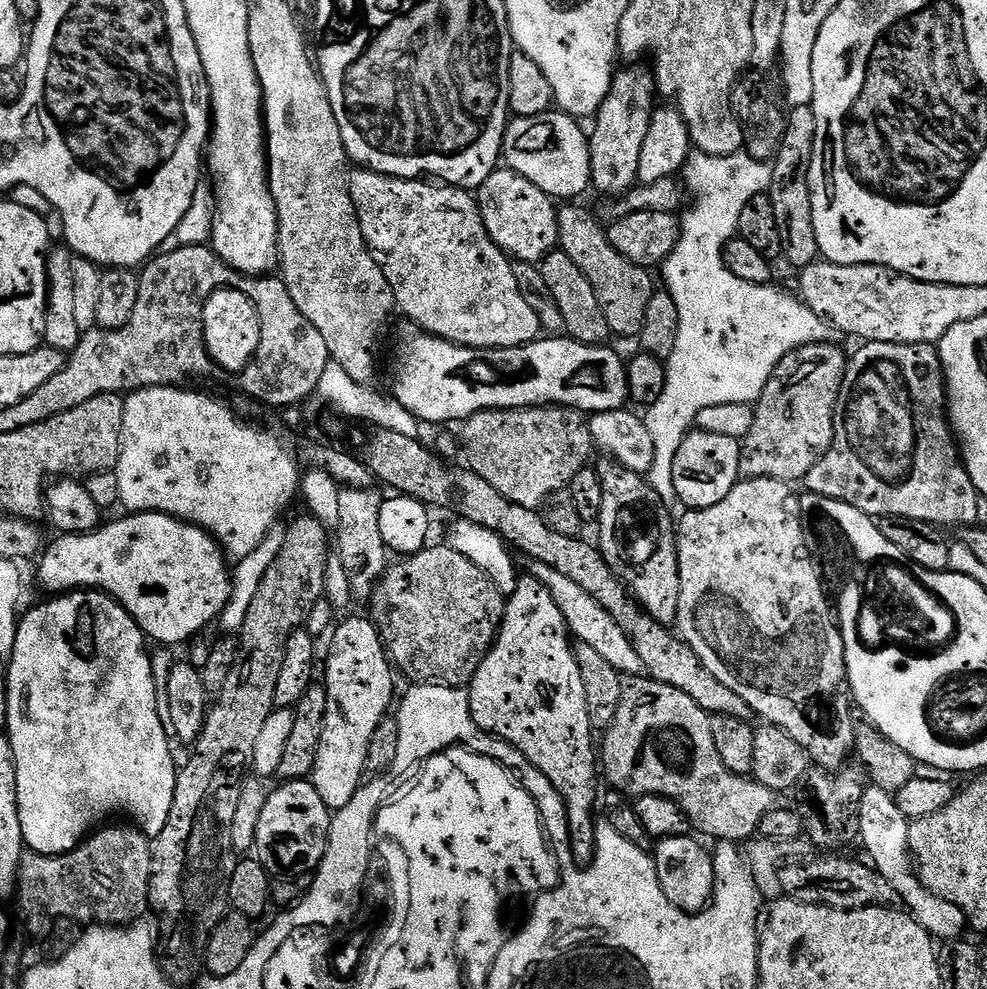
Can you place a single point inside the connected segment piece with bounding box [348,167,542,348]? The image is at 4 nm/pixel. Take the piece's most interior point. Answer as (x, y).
(448, 275)

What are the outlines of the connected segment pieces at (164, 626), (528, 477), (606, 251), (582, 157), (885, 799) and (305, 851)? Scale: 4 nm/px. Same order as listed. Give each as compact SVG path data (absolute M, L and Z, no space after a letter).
M134 512L124 514L121 520L116 520L113 524L108 524L108 522L101 523L100 527L95 528L92 532L83 534L60 534L55 538L57 540L53 544L51 541L43 549L42 555L38 560L38 563L40 563L40 584L48 591L48 594L63 594L77 590L99 590L101 592L107 592L109 596L115 598L129 612L134 618L134 622L138 622L138 626L144 631L145 637L149 641L157 640L157 645L187 645L189 641L199 637L203 633L200 631L207 624L214 623L223 614L224 607L232 600L232 580L228 577L228 567L230 567L230 564L224 555L223 548L220 547L217 540L205 528L200 528L197 524L187 524L185 520L179 520L170 514L162 514L161 512Z
M541 406L538 408L495 408L494 410L486 410L474 414L468 420L463 421L464 440L462 436L462 456L466 459L467 467L472 469L474 474L478 474L478 478L490 482L490 486L494 486L494 490L498 490L498 494L502 494L502 498L510 498L512 504L518 506L526 506L527 508L539 509L543 505L546 498L550 498L550 494L555 492L563 492L569 487L574 478L574 474L578 474L578 470L582 470L589 463L588 460L594 453L594 445L592 443L592 435L588 429L588 420L585 413L577 412L574 408L562 408L559 406Z
M568 202L557 211L558 248L565 252L586 274L586 282L594 286L594 295L598 298L598 306L602 306L602 314L606 314L609 333L615 336L639 337L646 317L646 308L654 293L652 286L653 273L647 268L639 268L634 262L622 258L614 246L610 246L605 225L598 219L595 211L587 212L579 208L579 203Z
M549 110L537 116L518 116L509 123L504 131L503 159L507 167L513 168L522 178L530 178L538 190L555 198L560 202L568 202L573 198L580 198L584 191L590 188L591 180L591 150L589 137L580 129L581 121L575 116L569 116L567 112Z
M865 787L860 803L859 843L864 844L865 850L868 851L867 859L872 867L879 870L882 878L886 878L886 882L890 882L894 890L898 890L903 907L933 938L940 942L961 939L966 932L966 921L958 906L930 894L930 890L922 886L915 874L912 853L908 851L909 823L902 810L898 810L893 793L881 788Z
M311 779L290 780L276 787L280 788L269 791L258 822L255 859L272 876L315 873L332 838L333 813L322 802L318 790L314 790Z

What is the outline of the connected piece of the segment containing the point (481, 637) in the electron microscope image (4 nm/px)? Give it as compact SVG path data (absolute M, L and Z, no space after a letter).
M426 546L420 552L393 563L372 590L370 619L380 631L380 639L395 667L400 668L412 682L435 682L448 688L471 685L478 666L491 650L500 632L506 596L498 586L469 558L449 546Z

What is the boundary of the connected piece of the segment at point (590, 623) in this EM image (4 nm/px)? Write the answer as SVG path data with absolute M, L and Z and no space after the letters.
M531 561L530 567L532 567L530 575L538 582L542 582L542 586L546 586L546 590L550 590L554 602L558 602L558 610L562 610L562 618L566 622L569 633L579 643L591 646L603 660L610 662L610 666L614 666L614 670L618 670L624 676L639 676L644 672L642 658L638 658L634 646L630 646L630 638L626 638L626 634L622 634L618 622L614 622L614 618L610 618L610 614L606 614L606 610L602 610L600 603L591 594L586 594L586 590L582 590L582 586L578 586L570 578L566 578L566 574L558 574L558 570L554 570L542 562Z

